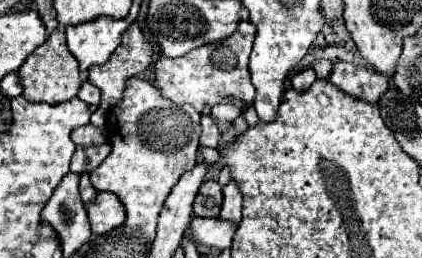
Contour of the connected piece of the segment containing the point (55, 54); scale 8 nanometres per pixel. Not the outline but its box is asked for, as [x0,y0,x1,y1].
[17,26,83,104]

